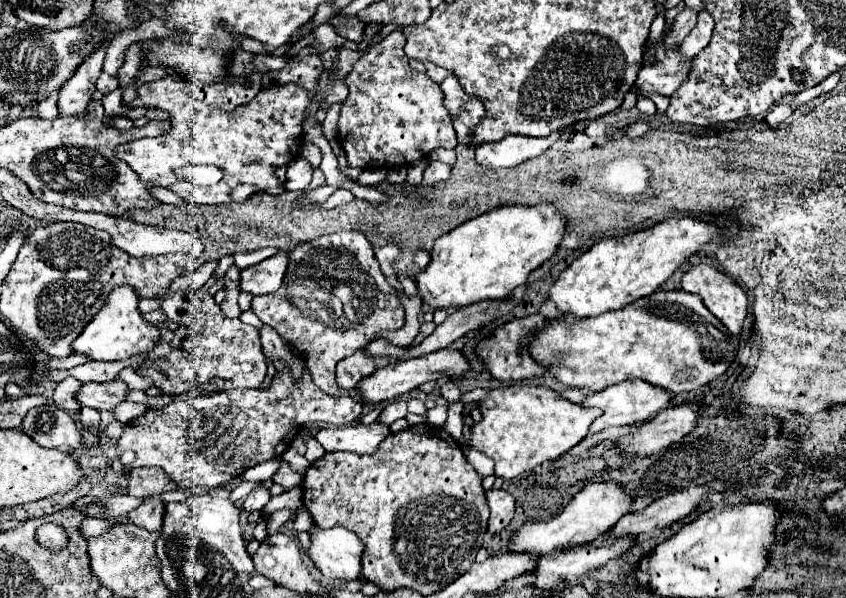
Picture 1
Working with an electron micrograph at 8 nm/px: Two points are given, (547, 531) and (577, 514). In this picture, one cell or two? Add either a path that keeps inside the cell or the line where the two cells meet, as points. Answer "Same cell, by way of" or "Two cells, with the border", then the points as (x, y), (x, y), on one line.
Same cell, by way of (562, 522)

